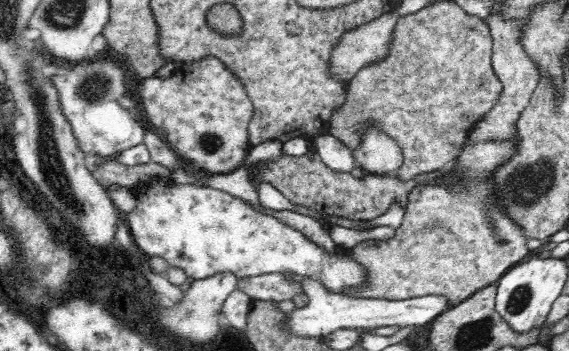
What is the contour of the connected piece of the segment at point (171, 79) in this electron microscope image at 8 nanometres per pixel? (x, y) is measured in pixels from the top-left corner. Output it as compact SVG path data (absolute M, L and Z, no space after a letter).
M210 53L199 60L179 64L167 77L143 78L138 86L149 120L164 130L164 140L175 154L201 164L201 168L209 170L209 173L229 173L244 163L253 148L249 140L249 126L256 108L248 85L228 61Z

